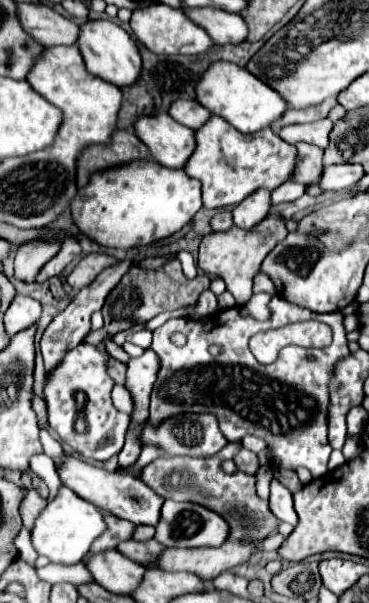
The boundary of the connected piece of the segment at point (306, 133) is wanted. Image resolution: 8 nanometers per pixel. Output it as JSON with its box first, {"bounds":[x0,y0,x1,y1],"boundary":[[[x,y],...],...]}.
{"bounds":[279,118,333,148],"boundary":[[[323,118],[319,122],[313,124],[293,124],[293,126],[285,126],[279,130],[279,136],[289,142],[289,144],[297,144],[297,142],[309,142],[315,144],[319,148],[327,148],[329,144],[329,134],[333,130],[333,122],[329,118]]]}

